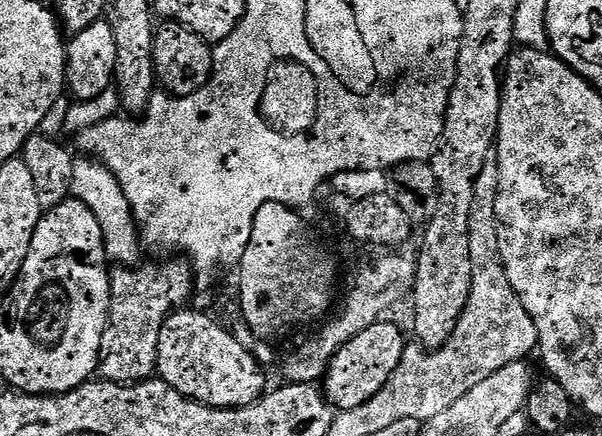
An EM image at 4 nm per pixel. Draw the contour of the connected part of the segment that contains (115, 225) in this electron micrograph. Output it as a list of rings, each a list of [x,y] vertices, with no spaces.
[[[81,156],[75,159],[74,173],[71,178],[70,194],[73,199],[89,206],[102,226],[104,248],[111,261],[123,267],[137,267],[142,261],[143,240],[140,239],[139,224],[133,216],[133,208],[121,183],[113,172],[95,157]]]

